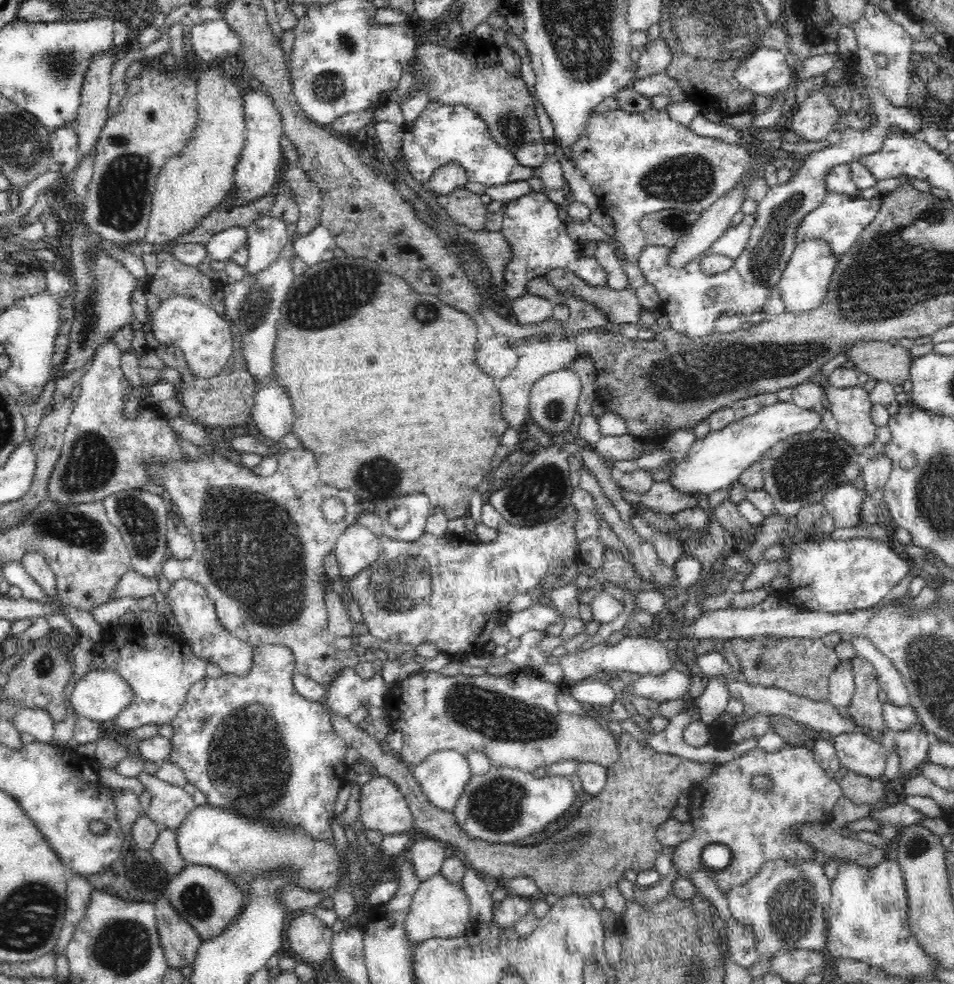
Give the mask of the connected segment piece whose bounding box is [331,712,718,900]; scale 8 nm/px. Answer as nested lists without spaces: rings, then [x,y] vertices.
[[[331,712],[331,723],[335,731],[346,741],[348,748],[357,750],[359,756],[368,760],[371,766],[376,768],[378,776],[384,776],[386,779],[395,782],[399,786],[400,792],[408,800],[412,813],[412,828],[419,830],[423,836],[433,837],[440,842],[456,846],[457,850],[462,852],[468,860],[468,864],[475,871],[485,876],[495,876],[498,879],[510,879],[520,876],[531,878],[538,887],[538,890],[546,897],[552,900],[557,897],[566,895],[580,895],[588,897],[594,892],[601,892],[608,886],[616,886],[618,880],[623,878],[625,870],[635,870],[636,872],[655,868],[657,855],[662,853],[662,844],[655,838],[658,826],[665,820],[670,819],[671,810],[677,806],[678,796],[685,790],[690,791],[697,786],[706,777],[712,774],[713,769],[717,768],[716,763],[696,762],[676,756],[675,754],[666,754],[658,752],[648,744],[643,747],[635,741],[630,735],[623,731],[617,738],[617,747],[619,748],[619,759],[607,767],[608,780],[606,786],[597,795],[588,800],[578,809],[578,814],[574,820],[557,833],[541,841],[539,845],[517,846],[515,844],[504,843],[486,843],[485,840],[478,840],[468,836],[456,824],[455,816],[452,812],[438,810],[427,798],[410,773],[408,763],[401,762],[395,754],[388,755],[383,752],[378,740],[370,736],[366,730],[358,728],[347,717],[338,716]]]

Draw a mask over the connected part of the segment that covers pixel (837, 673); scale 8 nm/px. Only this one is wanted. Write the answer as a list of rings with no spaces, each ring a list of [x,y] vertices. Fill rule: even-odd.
[[[841,661],[831,672],[829,678],[828,702],[838,710],[843,710],[855,692],[855,674],[853,661]]]

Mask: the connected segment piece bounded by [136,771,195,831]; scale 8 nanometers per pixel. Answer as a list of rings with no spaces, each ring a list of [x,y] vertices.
[[[142,771],[136,776],[151,795],[148,816],[160,827],[177,830],[189,812],[195,807],[193,796],[183,786],[160,781],[154,775]]]

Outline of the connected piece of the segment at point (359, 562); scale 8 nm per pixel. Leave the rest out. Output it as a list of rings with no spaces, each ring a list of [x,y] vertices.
[[[352,524],[338,538],[333,551],[338,558],[340,577],[349,581],[378,559],[379,538],[370,528]]]

